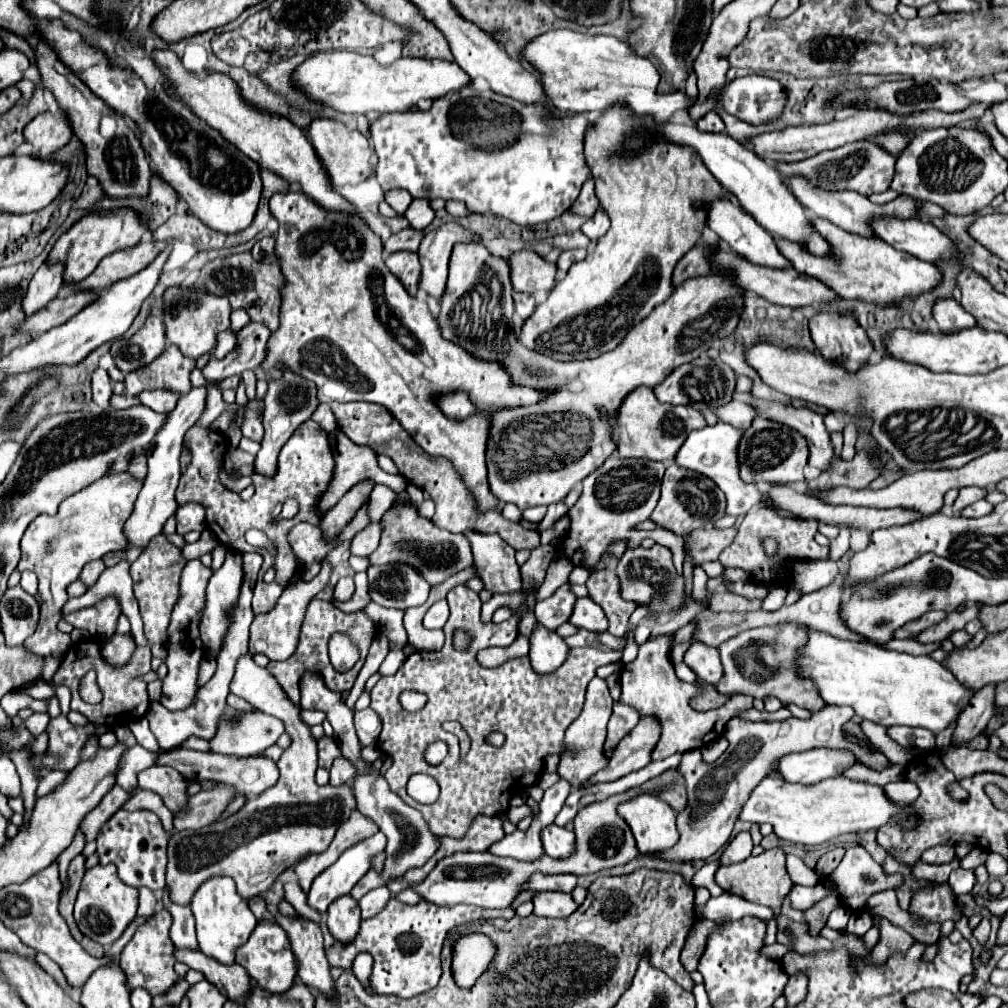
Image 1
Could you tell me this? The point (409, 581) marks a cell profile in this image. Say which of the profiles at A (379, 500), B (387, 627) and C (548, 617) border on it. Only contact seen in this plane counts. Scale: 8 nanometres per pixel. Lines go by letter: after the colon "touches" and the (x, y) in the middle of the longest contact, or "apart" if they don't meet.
A: apart
B: touches (386, 606)
C: apart

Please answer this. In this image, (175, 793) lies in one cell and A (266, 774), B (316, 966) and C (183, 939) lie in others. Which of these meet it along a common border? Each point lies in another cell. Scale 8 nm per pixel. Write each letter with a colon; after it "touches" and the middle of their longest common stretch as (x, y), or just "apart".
A: touches (176, 769)
B: apart
C: apart

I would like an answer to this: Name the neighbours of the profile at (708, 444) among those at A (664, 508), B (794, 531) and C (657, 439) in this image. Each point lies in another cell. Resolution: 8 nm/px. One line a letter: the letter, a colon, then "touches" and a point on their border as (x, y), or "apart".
A: touches (706, 477)
B: touches (775, 514)
C: touches (686, 438)

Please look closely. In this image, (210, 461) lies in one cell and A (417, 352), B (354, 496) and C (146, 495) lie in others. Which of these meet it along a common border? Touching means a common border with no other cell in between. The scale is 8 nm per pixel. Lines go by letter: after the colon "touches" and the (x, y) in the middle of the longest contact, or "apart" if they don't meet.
A: touches (333, 458)
B: touches (322, 518)
C: touches (176, 490)

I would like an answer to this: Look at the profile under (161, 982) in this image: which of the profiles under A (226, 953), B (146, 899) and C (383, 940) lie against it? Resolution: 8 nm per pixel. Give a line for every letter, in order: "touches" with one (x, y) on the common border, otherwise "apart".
A: apart
B: touches (154, 912)
C: apart

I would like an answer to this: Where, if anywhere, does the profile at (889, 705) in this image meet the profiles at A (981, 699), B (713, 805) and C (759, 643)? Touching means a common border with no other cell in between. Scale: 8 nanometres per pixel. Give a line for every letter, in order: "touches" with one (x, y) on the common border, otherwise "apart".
A: touches (965, 705)
B: touches (843, 705)
C: touches (814, 687)

